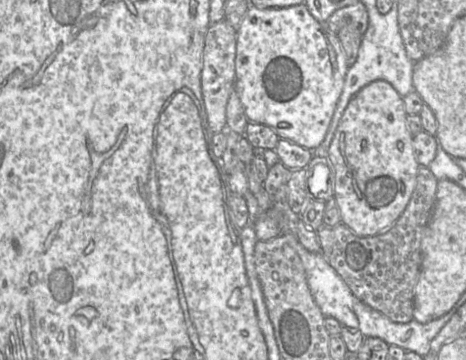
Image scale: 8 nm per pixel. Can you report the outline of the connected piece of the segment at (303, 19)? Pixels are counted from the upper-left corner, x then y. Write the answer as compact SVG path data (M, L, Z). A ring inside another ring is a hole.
M304 3L260 9L250 5L236 30L235 84L249 122L272 128L280 139L310 151L323 142L341 95L349 67L340 40L326 22L315 19Z

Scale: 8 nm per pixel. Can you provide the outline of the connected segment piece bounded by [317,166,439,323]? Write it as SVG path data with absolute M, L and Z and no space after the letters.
M420 166L416 187L407 207L393 225L375 236L358 236L343 223L333 227L321 226L317 231L321 253L352 293L363 303L381 312L393 322L409 323L414 319L414 294L422 261L421 239L436 203L438 181L428 167Z

